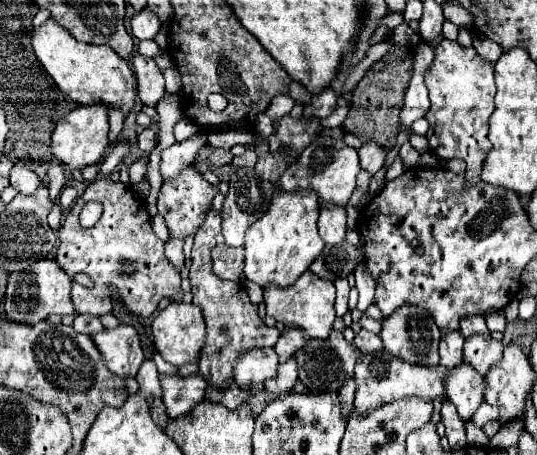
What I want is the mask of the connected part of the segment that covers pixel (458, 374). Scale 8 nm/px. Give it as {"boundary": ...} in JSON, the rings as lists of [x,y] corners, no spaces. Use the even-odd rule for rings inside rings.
{"boundary":[[[464,361],[448,371],[444,387],[446,397],[456,405],[464,421],[468,421],[484,401],[484,377]]]}

